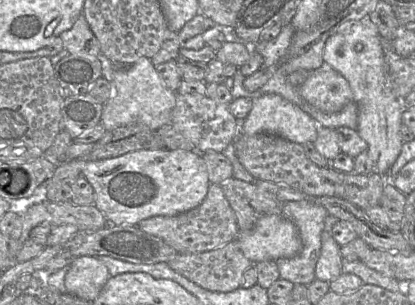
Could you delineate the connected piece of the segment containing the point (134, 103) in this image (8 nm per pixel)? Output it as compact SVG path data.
M141 57L124 69L114 69L111 97L103 105L101 123L106 131L135 123L145 124L157 131L161 126L170 124L176 97L177 92L165 85L151 59Z

